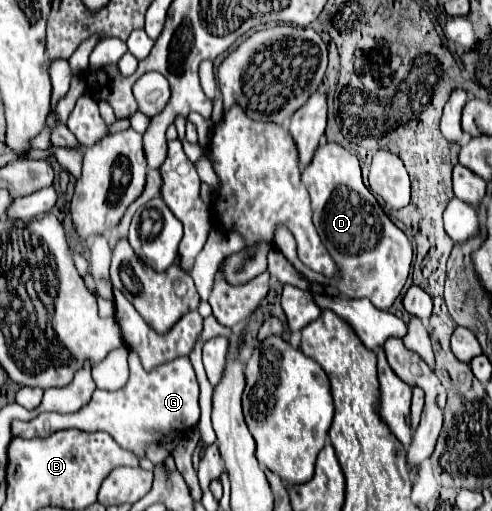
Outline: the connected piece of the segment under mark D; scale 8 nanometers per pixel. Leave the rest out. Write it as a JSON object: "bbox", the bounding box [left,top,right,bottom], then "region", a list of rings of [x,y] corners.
{"bbox":[276,142,412,310],"region":[[[322,142],[310,166],[304,168],[302,182],[312,198],[314,226],[336,262],[338,274],[328,278],[312,270],[302,270],[296,256],[296,242],[286,232],[276,234],[276,248],[310,282],[334,286],[348,298],[368,298],[376,308],[388,310],[406,284],[412,264],[412,244],[406,234],[390,222],[372,192],[364,186],[358,158],[336,142]]]}

